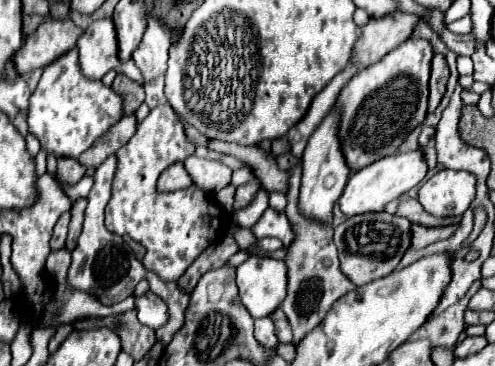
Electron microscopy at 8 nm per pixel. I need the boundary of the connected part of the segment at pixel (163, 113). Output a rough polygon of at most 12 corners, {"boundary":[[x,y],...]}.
{"boundary":[[170,105],[116,153],[106,229],[146,247],[176,281],[224,235],[228,213],[196,185],[156,179],[194,153]]}

